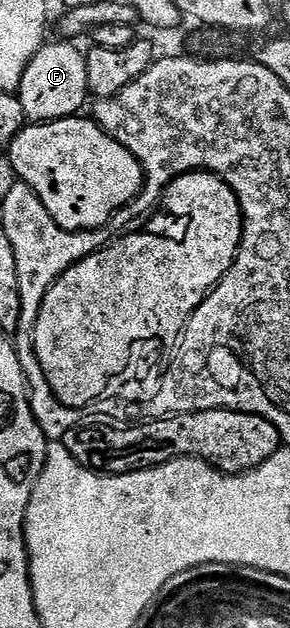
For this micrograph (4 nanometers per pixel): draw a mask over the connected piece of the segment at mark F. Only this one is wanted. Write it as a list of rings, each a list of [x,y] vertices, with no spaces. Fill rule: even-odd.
[[[46,42],[42,44],[41,49],[33,55],[23,74],[19,95],[23,102],[26,121],[65,120],[69,116],[78,115],[82,111],[80,108],[84,106],[85,99],[90,99],[86,53],[80,52],[76,43],[60,43]]]

